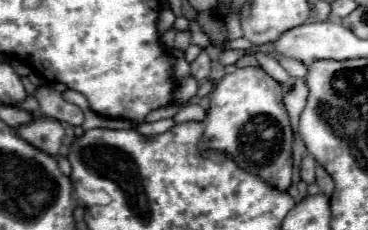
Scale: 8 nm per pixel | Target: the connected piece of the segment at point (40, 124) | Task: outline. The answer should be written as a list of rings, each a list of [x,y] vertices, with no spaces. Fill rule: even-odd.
[[[42,117],[40,121],[32,121],[30,125],[20,127],[16,133],[24,141],[28,141],[30,145],[34,145],[34,147],[38,147],[54,157],[58,155],[58,149],[60,149],[62,137],[64,137],[62,125],[50,117]]]

